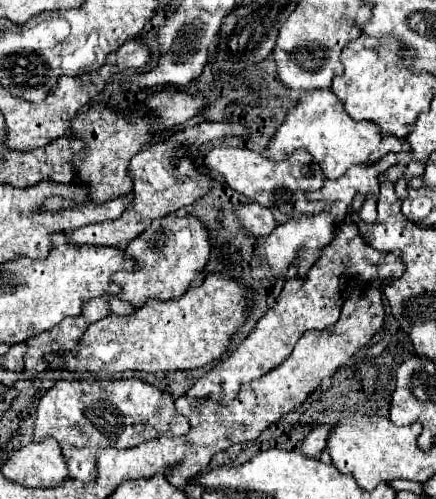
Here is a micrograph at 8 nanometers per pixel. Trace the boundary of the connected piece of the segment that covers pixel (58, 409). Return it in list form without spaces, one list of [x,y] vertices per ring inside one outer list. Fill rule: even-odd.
[[[59,380],[41,398],[35,422],[35,440],[57,440],[69,476],[79,482],[97,478],[95,458],[103,448],[133,448],[157,436],[187,432],[187,418],[175,410],[173,396],[143,380]]]

